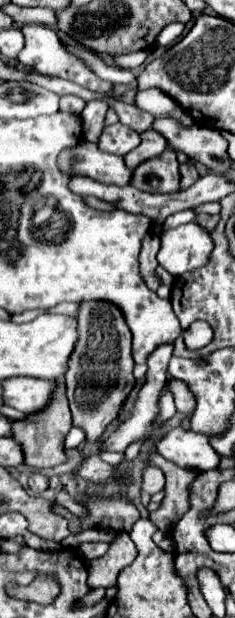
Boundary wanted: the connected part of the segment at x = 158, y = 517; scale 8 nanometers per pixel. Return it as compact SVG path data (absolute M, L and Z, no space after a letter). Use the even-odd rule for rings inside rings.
M151 456L149 458L151 466L157 466L165 474L165 496L161 500L161 506L151 512L151 522L161 530L169 532L171 528L177 526L177 520L189 510L189 484L197 476L195 470L189 468L179 468L177 464L165 460L163 456Z

